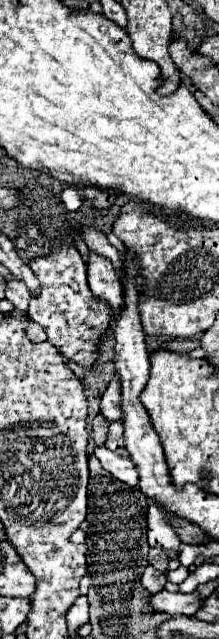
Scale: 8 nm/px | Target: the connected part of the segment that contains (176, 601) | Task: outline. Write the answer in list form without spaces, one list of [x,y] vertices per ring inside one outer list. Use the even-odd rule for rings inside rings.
[[[161,591],[149,599],[155,611],[165,611],[169,615],[195,615],[203,607],[199,591],[193,593],[169,593]]]

